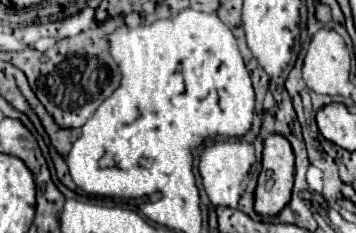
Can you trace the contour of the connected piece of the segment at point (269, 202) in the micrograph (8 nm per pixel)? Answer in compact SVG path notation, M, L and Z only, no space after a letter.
M271 134L263 148L263 170L255 190L255 212L277 216L291 200L295 176L295 154L281 134Z

